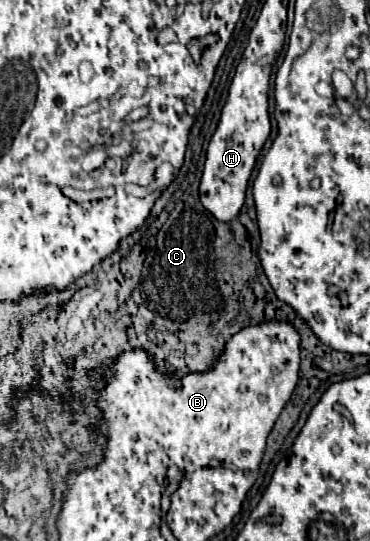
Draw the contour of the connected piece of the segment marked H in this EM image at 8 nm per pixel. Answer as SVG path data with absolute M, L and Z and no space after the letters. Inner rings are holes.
M250 31L250 43L232 79L226 107L222 109L220 123L208 145L206 167L200 181L200 201L218 221L232 221L240 213L246 197L248 179L256 165L256 157L270 135L270 117L268 117L270 73L272 65L282 53L282 47L284 47L284 31Z

